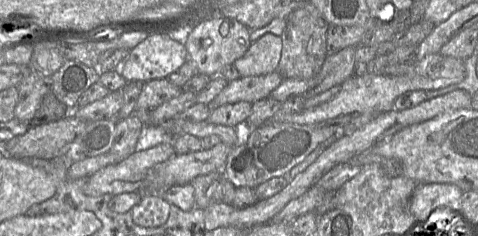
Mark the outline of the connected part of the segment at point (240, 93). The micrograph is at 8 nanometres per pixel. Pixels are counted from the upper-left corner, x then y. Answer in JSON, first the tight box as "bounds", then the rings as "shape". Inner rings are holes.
{"bounds":[211,72,283,109],"shape":[[[277,72],[259,76],[248,76],[233,80],[213,99],[211,109],[224,104],[246,101],[254,103],[258,100],[270,96],[276,89],[283,77]]]}

